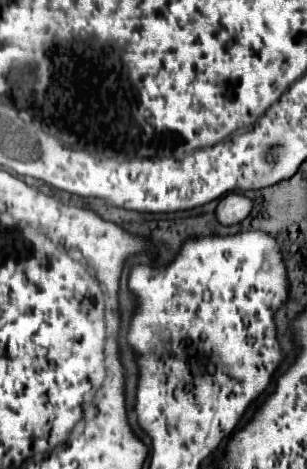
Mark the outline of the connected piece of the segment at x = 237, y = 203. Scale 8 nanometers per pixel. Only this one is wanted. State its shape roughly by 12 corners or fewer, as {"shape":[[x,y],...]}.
{"shape":[[228,194],[218,204],[218,222],[230,226],[250,216],[254,202]]}

